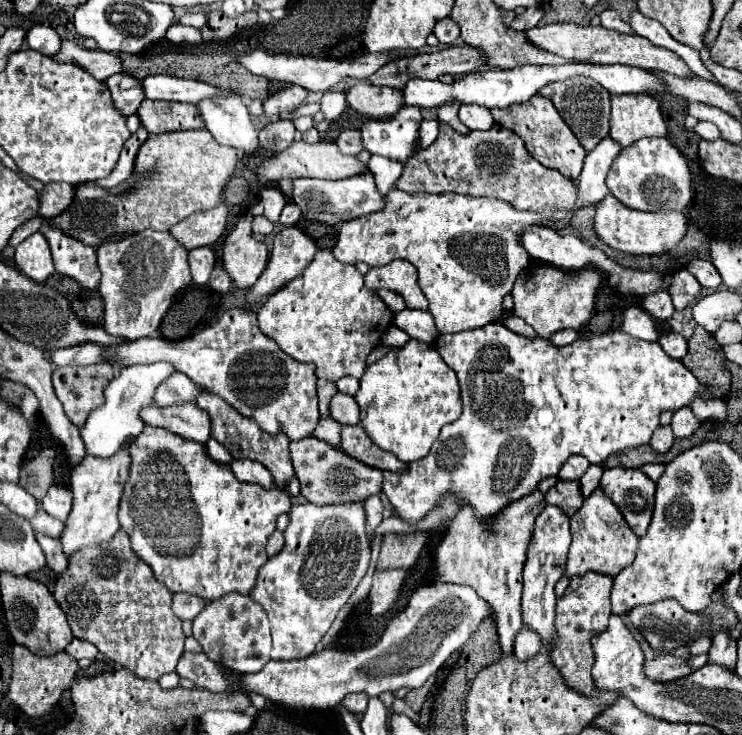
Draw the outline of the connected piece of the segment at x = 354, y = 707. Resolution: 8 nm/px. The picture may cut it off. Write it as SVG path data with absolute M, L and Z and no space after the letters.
M347 694L341 704L355 714L363 714L367 708L367 700L369 700L367 694Z

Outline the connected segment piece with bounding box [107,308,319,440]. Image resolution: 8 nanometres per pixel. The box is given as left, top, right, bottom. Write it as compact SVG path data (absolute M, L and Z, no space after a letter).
M233 308L215 324L179 342L169 342L161 336L147 336L133 342L107 346L107 352L111 352L111 364L121 368L159 360L175 364L175 368L187 374L195 384L199 384L199 388L221 396L239 414L255 418L257 424L269 434L285 432L289 440L303 440L311 436L317 426L319 410L315 366L297 362L281 352L281 348L259 330L253 310Z

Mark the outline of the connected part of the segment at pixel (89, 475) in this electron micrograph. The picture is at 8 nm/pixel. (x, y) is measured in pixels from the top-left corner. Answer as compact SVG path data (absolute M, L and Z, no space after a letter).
M133 438L127 440L127 444L123 444L123 448L119 448L119 452L115 452L115 456L109 456L103 460L99 460L97 456L85 454L85 458L79 462L79 466L73 468L73 474L71 474L73 510L65 522L67 528L59 538L63 544L63 552L67 556L71 556L75 550L79 550L83 546L107 542L119 530L117 512L119 512L119 502L123 496L125 482L129 476L129 468L131 468L131 454L129 454L131 442L133 442Z

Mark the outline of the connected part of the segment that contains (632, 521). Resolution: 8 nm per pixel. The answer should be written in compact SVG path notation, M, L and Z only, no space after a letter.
M609 468L603 472L599 484L607 496L619 506L631 530L641 538L653 516L655 482L641 470Z

